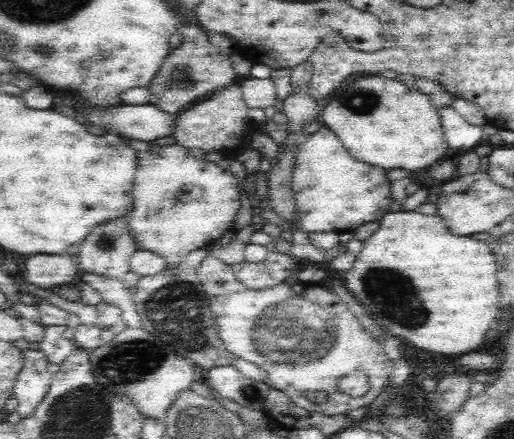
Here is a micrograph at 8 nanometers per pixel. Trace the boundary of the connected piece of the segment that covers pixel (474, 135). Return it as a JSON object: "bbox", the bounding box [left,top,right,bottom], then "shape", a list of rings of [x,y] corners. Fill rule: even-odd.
{"bbox":[439,106,485,151],"shape":[[[452,106],[440,109],[439,114],[443,134],[450,151],[479,150],[479,141],[485,135],[482,127],[468,123]]]}

